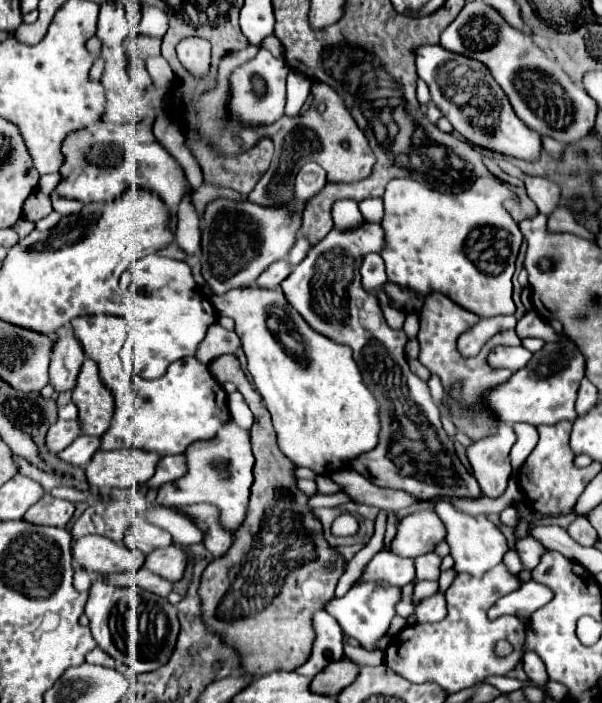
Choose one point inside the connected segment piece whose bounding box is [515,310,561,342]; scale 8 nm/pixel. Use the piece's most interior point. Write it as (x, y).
(530, 326)

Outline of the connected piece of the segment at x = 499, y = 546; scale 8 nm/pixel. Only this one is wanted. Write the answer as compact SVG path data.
M439 500L435 506L439 518L443 518L443 524L447 526L447 544L451 546L451 556L455 560L457 572L469 572L473 576L483 576L487 570L497 566L505 552L509 550L507 540L497 524L487 520L487 516L471 516L467 512L457 510L451 502Z

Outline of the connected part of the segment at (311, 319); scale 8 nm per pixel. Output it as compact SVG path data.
M363 220L361 226L351 230L333 228L309 250L307 258L295 266L295 272L291 272L281 288L289 304L313 330L339 344L351 346L363 380L381 404L379 416L383 426L379 446L361 454L351 462L351 468L375 486L405 490L419 500L429 500L433 496L479 498L479 484L457 458L453 440L441 426L439 408L431 400L427 382L409 370L405 358L407 334L387 326L379 300L369 300L369 292L361 286L359 266L363 256L379 253L384 243L384 230L378 223Z

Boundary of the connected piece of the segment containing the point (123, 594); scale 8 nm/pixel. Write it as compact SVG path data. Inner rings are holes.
M97 574L97 578L93 580L91 588L89 588L89 598L85 604L85 614L89 618L89 628L91 634L97 642L97 646L101 650L105 650L115 662L125 662L129 666L133 666L131 662L137 660L137 644L139 644L139 620L137 620L137 604L139 604L139 596L137 596L137 588L119 588L119 586L111 586L107 584L103 574Z

